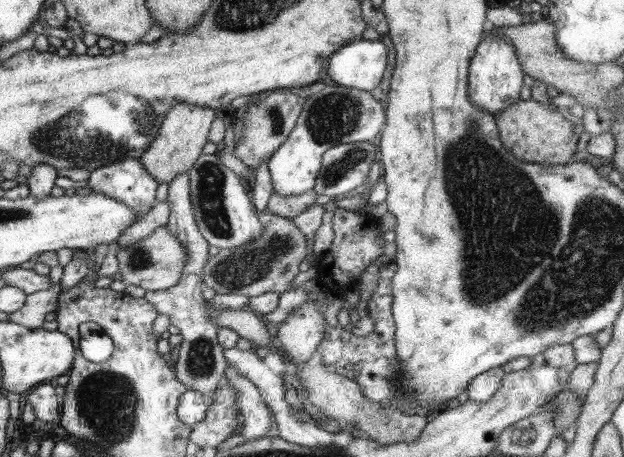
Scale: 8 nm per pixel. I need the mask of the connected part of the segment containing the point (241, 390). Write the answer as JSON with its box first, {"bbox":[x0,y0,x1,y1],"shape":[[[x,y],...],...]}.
{"bbox":[218,364,271,441],"shape":[[[230,364],[218,388],[225,383],[232,384],[238,390],[237,406],[242,417],[243,438],[250,441],[267,436],[266,434],[271,430],[271,418],[267,406],[261,399],[259,389],[247,378],[241,376]]]}

